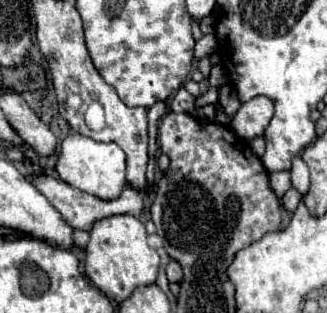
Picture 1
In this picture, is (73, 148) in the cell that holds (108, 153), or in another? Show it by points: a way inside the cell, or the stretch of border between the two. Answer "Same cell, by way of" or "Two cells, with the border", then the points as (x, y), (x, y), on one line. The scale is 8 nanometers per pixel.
Same cell, by way of (91, 150)

